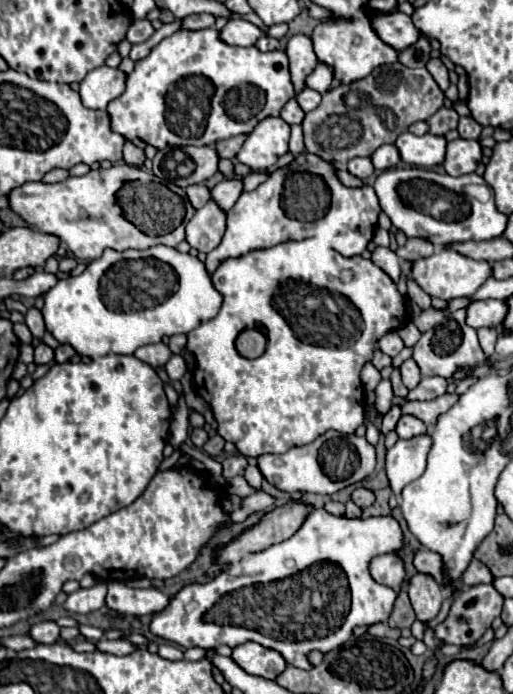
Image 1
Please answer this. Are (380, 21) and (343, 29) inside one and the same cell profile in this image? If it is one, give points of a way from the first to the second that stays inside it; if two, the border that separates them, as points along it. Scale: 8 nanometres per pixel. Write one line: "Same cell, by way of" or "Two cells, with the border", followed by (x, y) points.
Two cells, with the border (367, 10), (371, 28), (373, 28), (377, 36), (385, 44), (394, 48), (398, 53)

